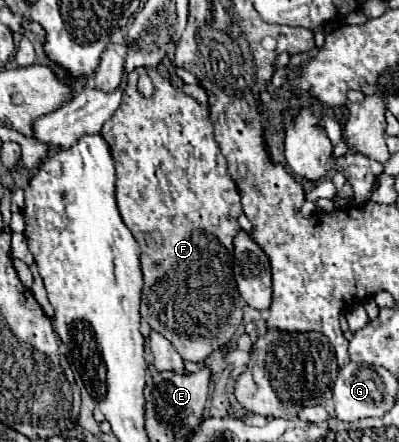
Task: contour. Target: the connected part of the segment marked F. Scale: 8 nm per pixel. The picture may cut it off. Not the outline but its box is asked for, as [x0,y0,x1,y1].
[101,67,243,363]

